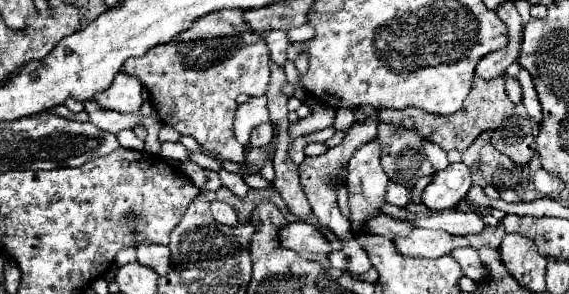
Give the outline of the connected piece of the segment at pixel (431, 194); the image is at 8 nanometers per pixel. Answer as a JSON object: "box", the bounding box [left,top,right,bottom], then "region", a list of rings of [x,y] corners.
{"box":[423,163,471,211],"region":[[[451,163],[447,169],[433,173],[433,181],[423,191],[423,205],[433,211],[451,209],[467,195],[471,187],[471,171],[465,163]]]}

